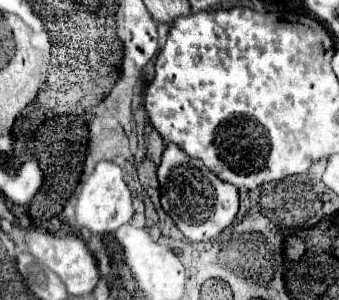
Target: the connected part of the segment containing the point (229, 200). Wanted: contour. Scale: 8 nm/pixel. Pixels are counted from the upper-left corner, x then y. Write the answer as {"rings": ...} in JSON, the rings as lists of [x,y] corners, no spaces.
{"rings":[[[175,145],[165,147],[157,177],[161,183],[161,205],[189,241],[199,243],[215,239],[235,221],[239,211],[237,187],[217,179],[201,161],[185,157]]]}

